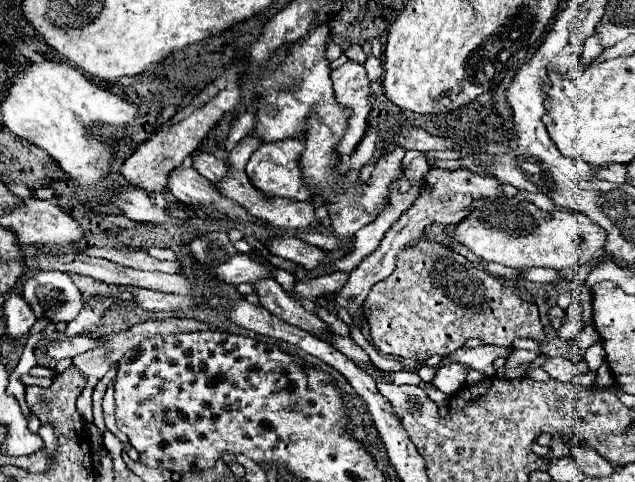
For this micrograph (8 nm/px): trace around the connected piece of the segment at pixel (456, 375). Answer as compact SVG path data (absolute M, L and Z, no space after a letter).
M458 362L440 366L438 372L436 372L436 378L432 380L432 384L434 384L438 390L446 392L446 394L458 392L458 388L464 386L464 382L466 382L468 370L470 370L468 364L458 364Z

